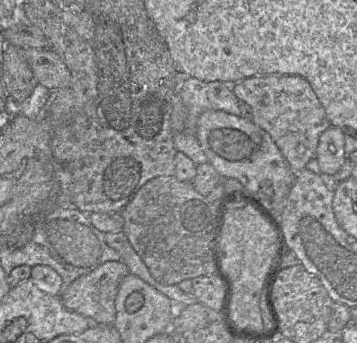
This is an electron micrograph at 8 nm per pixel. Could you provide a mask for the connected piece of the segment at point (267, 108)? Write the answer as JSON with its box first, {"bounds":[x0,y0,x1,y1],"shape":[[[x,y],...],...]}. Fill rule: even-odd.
{"bounds":[232,74,330,173],"shape":[[[285,74],[254,76],[238,81],[232,91],[239,100],[246,102],[251,107],[251,120],[270,134],[271,139],[295,173],[302,170],[310,159],[316,158],[319,136],[330,126],[330,122],[322,104],[305,78],[299,75]]]}

